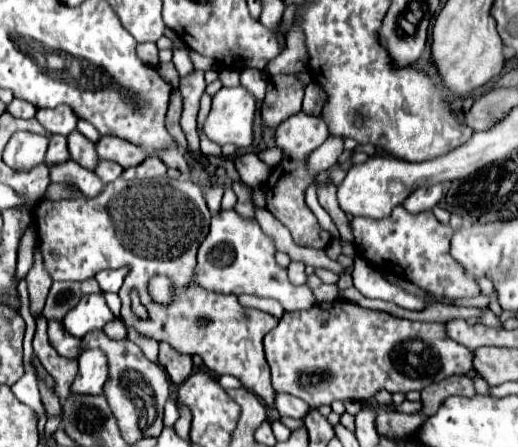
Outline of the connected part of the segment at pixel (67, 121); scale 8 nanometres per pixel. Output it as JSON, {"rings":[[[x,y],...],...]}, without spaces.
{"rings":[[[58,105],[54,109],[38,109],[36,119],[44,129],[60,135],[72,133],[76,129],[76,123],[80,121],[80,117],[68,105]]]}

